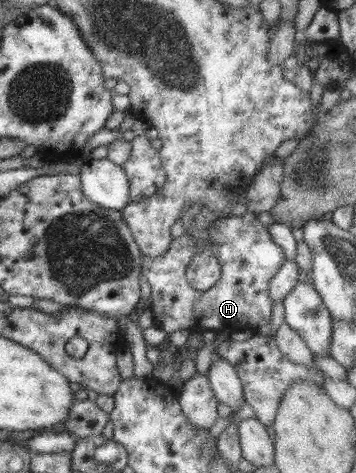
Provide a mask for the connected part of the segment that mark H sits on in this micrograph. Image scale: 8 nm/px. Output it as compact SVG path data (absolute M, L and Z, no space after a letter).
M247 211L240 217L221 217L212 227L208 227L208 240L212 256L218 260L221 268L221 276L217 283L214 283L207 291L197 291L186 281L185 270L194 258L194 253L199 251L196 243L186 236L172 240L170 248L156 258L148 258L142 255L142 272L146 282L150 286L150 310L153 317L152 326L162 330L166 335L176 330L190 329L192 331L210 330L212 332L227 331L232 336L244 335L249 328L267 324L271 317L271 298L268 298L267 286L272 276L284 264L285 257L268 233L258 221L257 215Z

